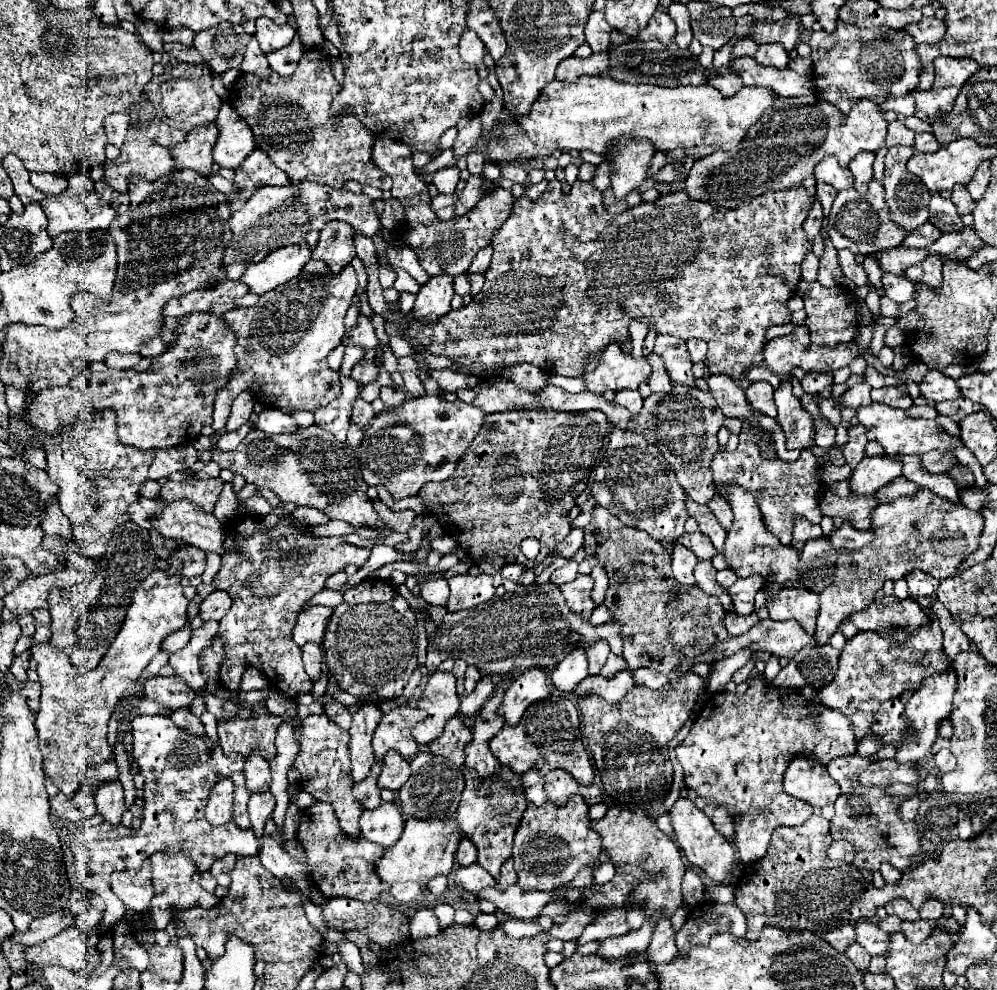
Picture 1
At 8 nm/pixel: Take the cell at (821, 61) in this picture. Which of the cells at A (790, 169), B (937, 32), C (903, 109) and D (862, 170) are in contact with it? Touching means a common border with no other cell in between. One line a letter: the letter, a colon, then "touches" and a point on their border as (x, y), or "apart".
A: touches (850, 106)
B: touches (911, 36)
C: touches (896, 97)
D: apart

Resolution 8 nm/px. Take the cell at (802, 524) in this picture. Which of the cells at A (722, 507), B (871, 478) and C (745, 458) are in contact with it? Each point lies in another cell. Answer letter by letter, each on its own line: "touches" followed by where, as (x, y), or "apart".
A: apart
B: apart
C: touches (805, 518)

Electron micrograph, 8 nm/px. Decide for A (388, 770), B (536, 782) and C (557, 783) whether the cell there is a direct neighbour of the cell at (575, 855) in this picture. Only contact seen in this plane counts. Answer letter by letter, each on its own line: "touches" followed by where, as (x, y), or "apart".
A: apart
B: touches (537, 805)
C: touches (564, 802)

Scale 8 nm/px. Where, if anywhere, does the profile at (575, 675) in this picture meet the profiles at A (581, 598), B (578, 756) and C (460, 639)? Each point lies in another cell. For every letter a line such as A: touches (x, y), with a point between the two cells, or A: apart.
A: apart
B: touches (561, 691)
C: touches (570, 649)

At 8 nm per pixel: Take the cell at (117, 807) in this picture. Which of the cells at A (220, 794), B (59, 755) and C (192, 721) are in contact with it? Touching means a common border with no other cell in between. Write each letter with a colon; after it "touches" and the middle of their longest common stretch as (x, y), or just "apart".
A: apart
B: touches (106, 781)
C: apart

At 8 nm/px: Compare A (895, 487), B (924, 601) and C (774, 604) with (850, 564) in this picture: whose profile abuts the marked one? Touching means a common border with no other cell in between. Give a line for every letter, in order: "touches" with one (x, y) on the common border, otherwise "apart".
A: touches (899, 497)
B: touches (923, 572)
C: touches (817, 614)

